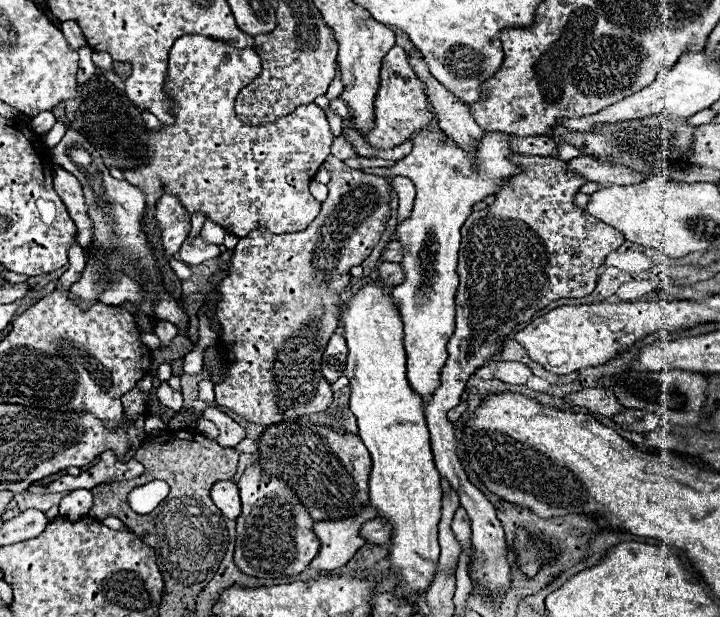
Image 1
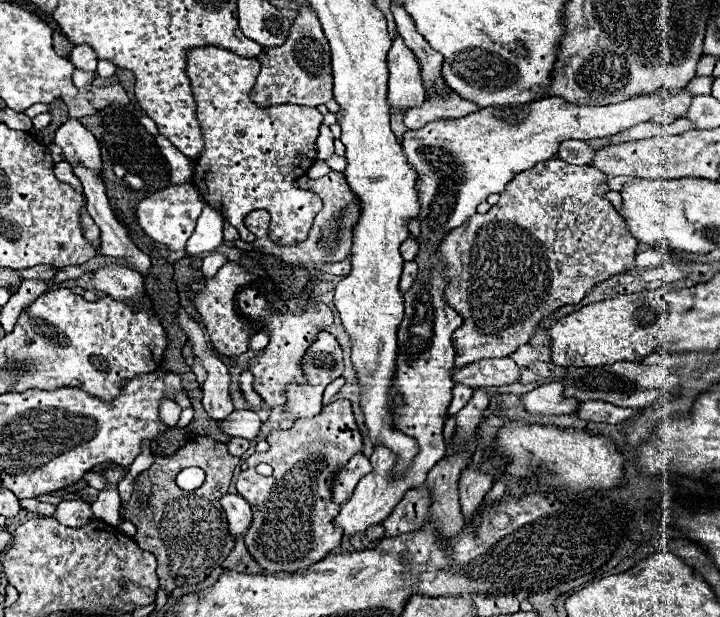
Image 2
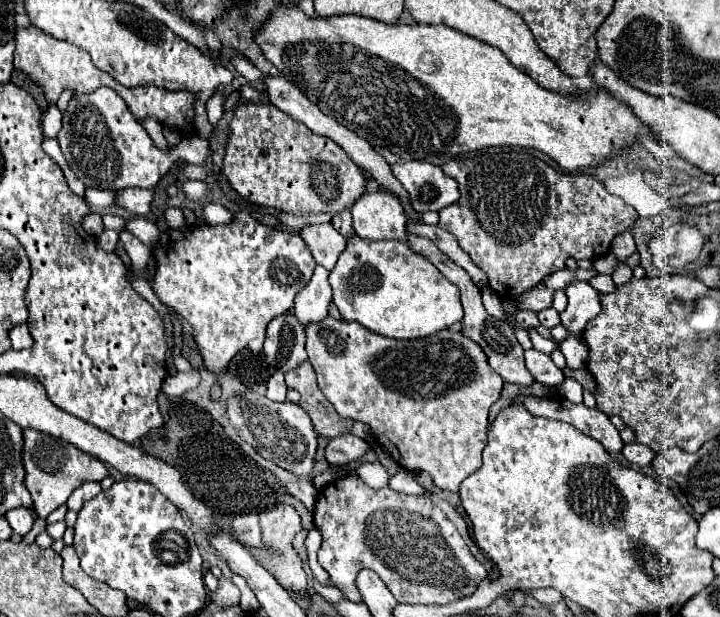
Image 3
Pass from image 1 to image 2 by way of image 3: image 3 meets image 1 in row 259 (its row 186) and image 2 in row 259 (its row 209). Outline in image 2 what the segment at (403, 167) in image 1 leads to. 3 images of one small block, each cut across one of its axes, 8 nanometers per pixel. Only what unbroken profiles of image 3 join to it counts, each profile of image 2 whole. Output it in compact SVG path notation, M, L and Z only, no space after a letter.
M664 88L656 94L642 94L608 106L574 106L558 98L546 98L522 106L516 112L522 120L518 126L500 120L500 112L508 108L500 106L480 108L478 112L458 120L436 120L420 130L408 130L404 134L404 156L414 172L418 172L416 188L420 198L420 238L416 238L418 254L414 258L418 264L418 278L404 294L406 314L398 328L398 370L394 376L394 390L402 394L404 404L394 408L394 426L416 438L420 452L404 478L390 480L390 470L396 458L386 448L374 448L374 454L370 456L372 472L358 482L352 500L342 504L340 514L332 522L342 530L344 542L366 528L380 524L404 498L406 490L424 484L428 470L444 456L446 444L442 438L442 428L454 386L450 380L450 370L454 366L454 348L450 336L462 326L462 318L448 306L444 298L444 288L450 284L450 278L446 278L446 264L438 252L442 238L476 214L476 206L490 194L502 194L516 174L534 168L538 162L554 158L560 142L614 136L636 124L650 122L658 114L686 118L692 96L694 94L690 94L688 88L678 92Z

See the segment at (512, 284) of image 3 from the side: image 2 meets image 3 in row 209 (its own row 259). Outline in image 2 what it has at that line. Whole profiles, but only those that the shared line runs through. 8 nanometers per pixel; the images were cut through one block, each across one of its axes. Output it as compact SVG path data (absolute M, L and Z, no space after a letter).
M558 158L538 162L528 172L518 174L500 194L500 202L486 214L470 216L460 228L444 236L440 254L452 264L454 280L446 292L446 300L464 318L464 324L452 334L456 350L452 372L482 358L510 356L530 340L548 314L560 306L578 304L592 286L634 268L638 240L628 232L614 206L602 196L608 192L606 180L608 176L596 172L592 166L572 166Z

